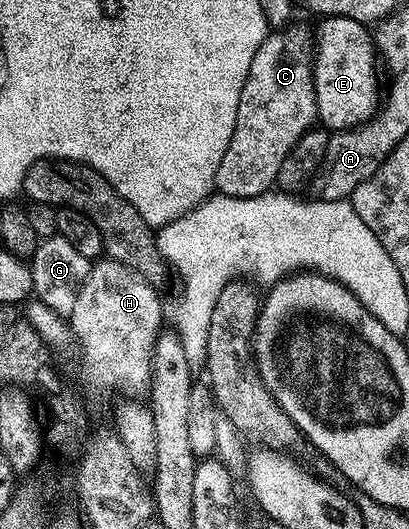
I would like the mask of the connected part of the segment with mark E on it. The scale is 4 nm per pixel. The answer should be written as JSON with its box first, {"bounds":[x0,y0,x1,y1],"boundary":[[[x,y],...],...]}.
{"bounds":[312,16,380,132],"boundary":[[[329,16],[323,17],[322,22],[318,26],[318,34],[316,30],[316,37],[312,42],[312,65],[314,67],[314,91],[316,92],[316,108],[318,109],[317,121],[321,123],[325,129],[331,132],[337,132],[340,130],[350,130],[354,126],[359,126],[361,122],[366,122],[374,115],[374,111],[378,109],[380,105],[380,90],[378,94],[378,70],[374,67],[374,60],[376,64],[376,51],[375,43],[372,41],[371,31],[368,29],[367,23],[357,22],[351,18],[332,18]]]}

